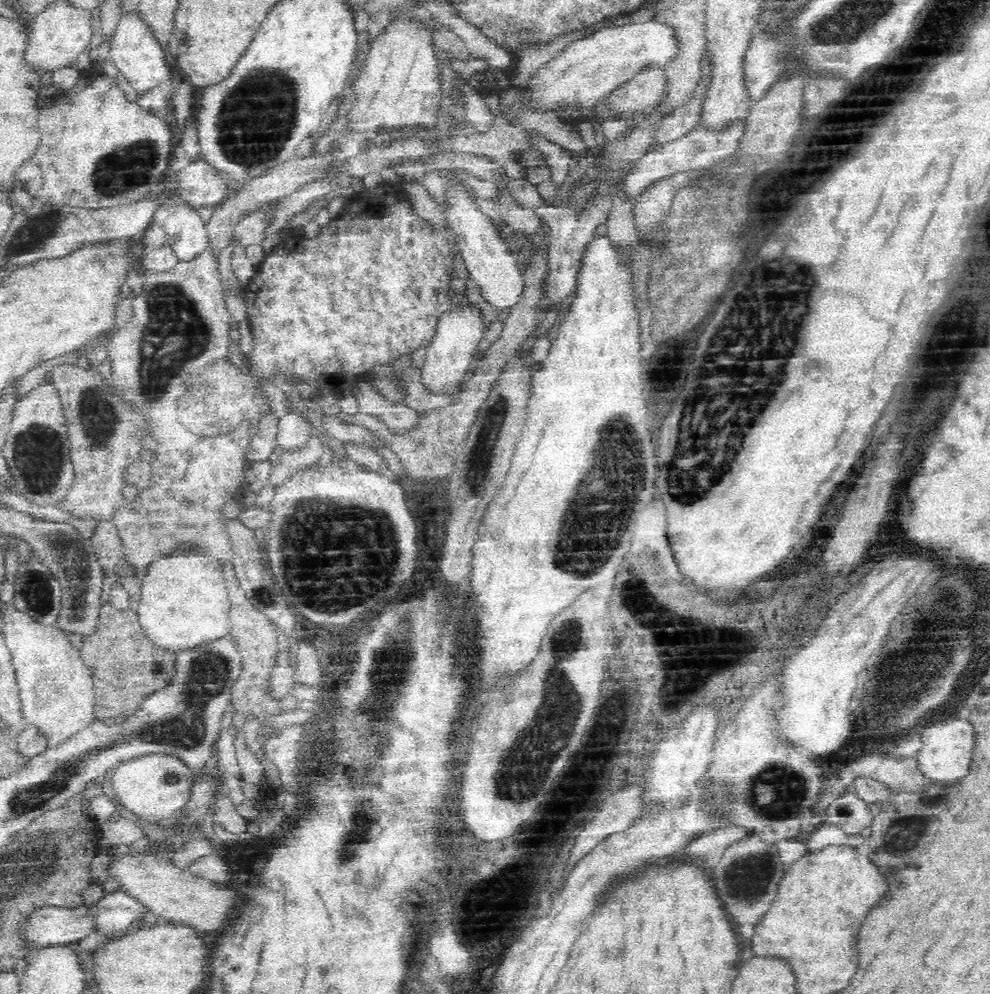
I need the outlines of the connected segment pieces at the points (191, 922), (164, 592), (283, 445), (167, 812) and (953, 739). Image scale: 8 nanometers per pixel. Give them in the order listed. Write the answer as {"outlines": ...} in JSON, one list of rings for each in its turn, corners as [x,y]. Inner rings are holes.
{"outlines":[[[[112,848],[109,852],[111,856],[111,864],[108,872],[118,883],[128,896],[135,898],[142,906],[150,910],[155,917],[157,923],[176,923],[190,926],[197,930],[201,935],[206,935],[214,930],[220,930],[226,924],[229,915],[232,914],[233,903],[236,902],[236,892],[228,886],[220,886],[218,883],[210,882],[210,880],[194,876],[188,869],[182,869],[175,865],[170,855],[165,856],[154,852],[134,852],[130,849],[130,854],[124,854],[116,851],[113,858],[112,852],[116,849]]],[[[183,545],[178,547],[177,550],[174,550],[170,555],[166,555],[162,558],[158,558],[158,560],[154,560],[154,562],[148,566],[147,574],[148,576],[141,580],[141,597],[139,598],[137,615],[139,618],[139,623],[142,625],[142,628],[147,634],[147,637],[156,646],[176,652],[180,650],[191,649],[192,647],[197,647],[204,644],[204,642],[218,640],[218,638],[222,638],[222,636],[228,635],[230,626],[231,602],[229,601],[229,594],[226,592],[226,572],[223,570],[223,564],[216,556],[206,554],[204,551],[201,551],[198,546]]],[[[297,409],[279,418],[277,424],[277,446],[283,452],[302,447],[312,436],[308,423]]],[[[145,754],[128,759],[113,770],[111,785],[115,802],[150,823],[168,825],[181,816],[191,795],[197,773],[169,754]]],[[[952,718],[950,722],[938,724],[938,726],[930,726],[922,732],[922,742],[920,742],[920,750],[917,754],[918,766],[920,772],[926,776],[926,780],[938,782],[944,788],[950,788],[956,780],[964,778],[964,774],[968,774],[968,762],[972,758],[972,748],[974,736],[972,725],[969,720]]]]}

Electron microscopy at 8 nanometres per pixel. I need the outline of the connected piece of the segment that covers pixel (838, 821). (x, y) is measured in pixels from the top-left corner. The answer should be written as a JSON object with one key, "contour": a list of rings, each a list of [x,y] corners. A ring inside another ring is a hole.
{"contour":[[[853,789],[842,791],[825,807],[823,822],[838,826],[847,835],[864,834],[873,818],[869,805]]]}

